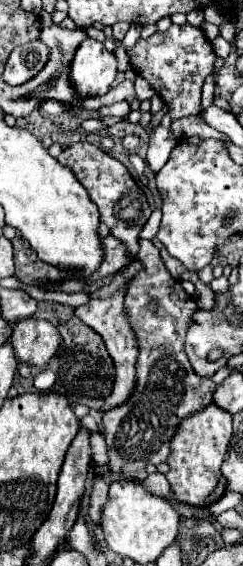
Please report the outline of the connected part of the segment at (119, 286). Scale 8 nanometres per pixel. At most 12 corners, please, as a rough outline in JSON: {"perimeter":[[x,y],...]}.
{"perimeter":[[127,281],[89,295],[75,315],[99,333],[113,359],[113,391],[103,409],[123,405],[137,387],[139,355],[123,297]]}

